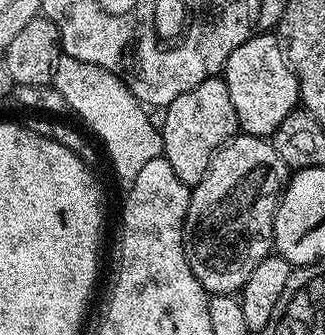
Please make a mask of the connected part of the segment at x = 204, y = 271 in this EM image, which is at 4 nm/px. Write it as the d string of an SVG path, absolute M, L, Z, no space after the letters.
M236 135L214 155L210 163L210 169L204 174L204 178L200 178L200 182L193 185L190 193L190 201L188 202L188 214L182 227L182 245L188 258L188 266L192 270L192 274L196 274L198 281L205 286L207 293L237 293L244 286L244 282L248 282L248 274L252 274L252 270L256 270L256 266L260 266L260 262L264 262L264 258L271 255L272 249L274 248L274 215L278 209L278 201L282 199L282 193L286 187L287 179L288 169L286 163L282 161L280 154L276 154L273 143L269 139L261 136Z

